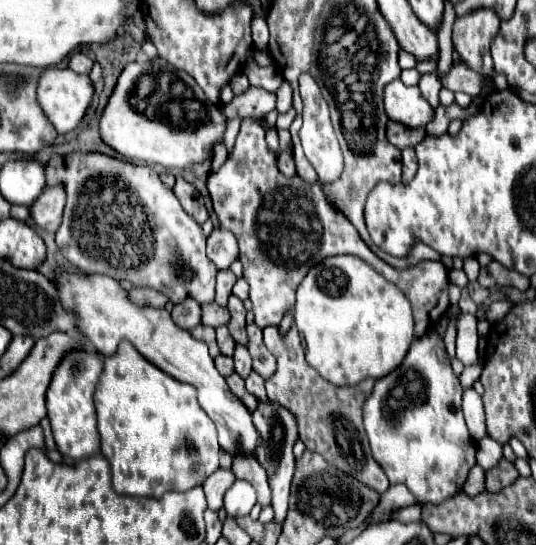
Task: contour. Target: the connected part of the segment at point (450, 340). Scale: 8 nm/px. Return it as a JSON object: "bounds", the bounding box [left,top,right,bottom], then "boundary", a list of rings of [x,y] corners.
{"bounds":[443,322,456,358],"boundary":[[[453,322],[448,324],[448,327],[443,336],[444,344],[446,344],[446,350],[448,350],[448,354],[450,354],[450,358],[455,357],[456,350],[456,327]]]}

